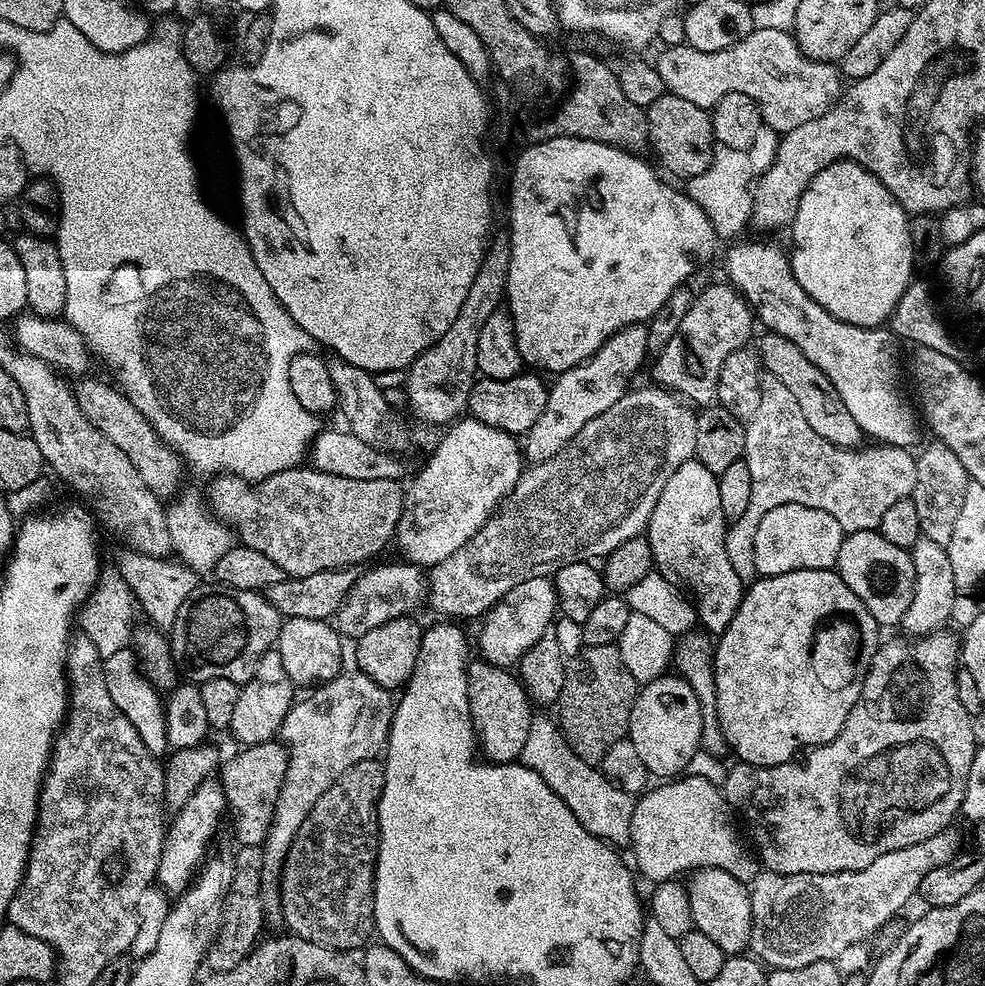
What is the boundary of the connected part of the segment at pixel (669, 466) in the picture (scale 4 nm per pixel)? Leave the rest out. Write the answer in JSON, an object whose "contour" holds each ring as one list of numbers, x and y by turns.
{"contour":[[659,386,651,387,629,389,629,392,614,402,614,405,604,410,597,418,591,419,576,436,571,437,565,443,564,448,558,450,558,454,554,454,554,458,546,458,541,463,525,467,521,471,518,482,511,488,507,496,501,500,492,517,482,526,482,530,478,530,464,546,454,550,454,554,450,554,450,558,431,565,426,576,426,600,428,604,429,602,432,603,433,610,440,615,437,617,455,618,460,622,465,622,464,620,470,619,471,616,483,617,493,604,497,604,507,592,514,590,514,586,518,586,518,582,526,582,526,578,534,578,536,575,548,570,544,568,552,570,561,564,592,562,595,561,595,556,607,558,615,548,622,546,622,542,641,535,642,529,654,510,654,502,658,502,658,494,662,494,662,486,666,486,666,478,670,478,670,474,674,474,674,470,678,470,678,466,682,466,684,462,693,459,700,446,700,433,697,430,695,411,692,412,689,409,691,407,683,404,671,391]]}

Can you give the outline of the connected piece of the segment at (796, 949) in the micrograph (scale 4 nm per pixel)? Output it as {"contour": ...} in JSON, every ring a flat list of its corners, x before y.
{"contour":[[949,826,943,832,934,834,934,838,926,838,926,842,918,842,914,846,906,846,902,850,890,850,890,854,882,854,870,862,862,870,853,872,835,872,834,874,778,874,760,870,750,883,752,897,752,942,750,952,755,959,769,969,785,968,794,970,802,966,810,966,814,962,830,960,839,961,839,956,847,948,863,942,872,936,895,912,900,912,919,893,922,878,930,874,938,866,946,866,961,851,960,836,955,827]]}

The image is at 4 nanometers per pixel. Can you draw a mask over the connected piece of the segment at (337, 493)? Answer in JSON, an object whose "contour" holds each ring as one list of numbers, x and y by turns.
{"contour":[[311,466,287,468,252,483,231,474,220,474,213,480,216,481,209,486,206,501,211,515,227,524,243,547,266,554,274,566,284,571,285,577,357,566,370,559,375,552,390,544,404,509,405,489,399,488,401,485,397,481,338,478]]}

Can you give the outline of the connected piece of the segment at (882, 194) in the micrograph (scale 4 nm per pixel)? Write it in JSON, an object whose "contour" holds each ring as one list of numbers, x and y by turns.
{"contour":[[835,160,830,166,822,168,820,173,809,182,807,190,802,194,795,216,791,217,792,250,790,249,790,259,793,276,801,284,802,290,814,302,820,303,834,318,840,319,844,323,853,324,856,327,881,327,891,317,892,311,898,306,898,302,902,298,902,294,914,279,914,273,912,273,914,253,912,251,912,235,908,229,909,223,909,213,905,212,903,206,892,197,890,190,886,190,886,186,882,186,882,182,874,174,870,174,860,164,854,163,853,160]]}

